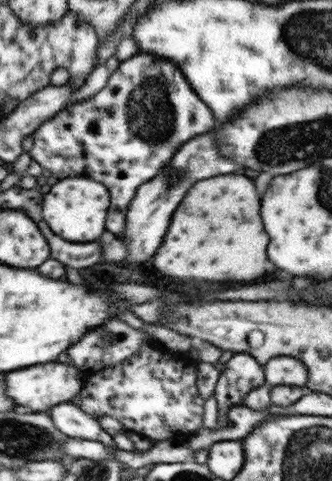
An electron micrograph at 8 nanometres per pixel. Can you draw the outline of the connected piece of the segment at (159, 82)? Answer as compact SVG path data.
M137 53L120 62L117 70L111 74L106 86L97 94L69 105L54 117L44 121L31 133L33 139L30 157L33 157L46 174L55 179L64 177L87 177L99 181L108 187L110 209L108 209L108 231L122 233L126 223L128 204L136 189L150 181L174 157L178 147L189 139L210 132L217 121L215 114L207 106L184 77L178 65L166 61L157 55Z

